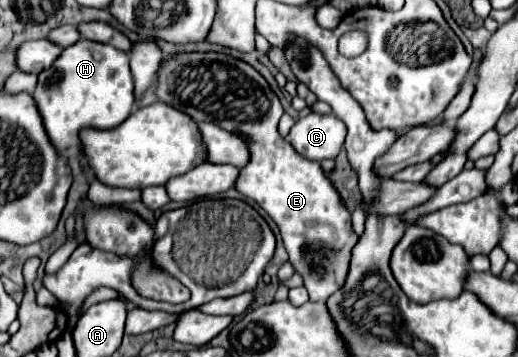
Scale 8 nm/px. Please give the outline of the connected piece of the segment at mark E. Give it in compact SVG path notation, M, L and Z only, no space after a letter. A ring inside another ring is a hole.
M211 51L167 55L159 65L155 81L157 81L155 93L159 101L185 111L187 115L195 115L195 119L217 123L221 129L231 131L247 141L249 161L241 169L235 181L235 189L245 197L253 199L255 203L259 203L259 207L265 209L269 217L277 223L284 247L289 253L289 261L293 263L295 271L301 273L305 279L305 287L309 289L309 301L325 301L329 295L333 295L333 291L337 291L341 283L345 283L345 275L349 269L349 255L359 237L353 233L351 215L343 207L341 197L331 185L331 181L321 171L321 165L301 157L291 147L291 143L279 135L277 125L283 115L283 107L279 103L279 97L271 91L269 83L249 63Z

